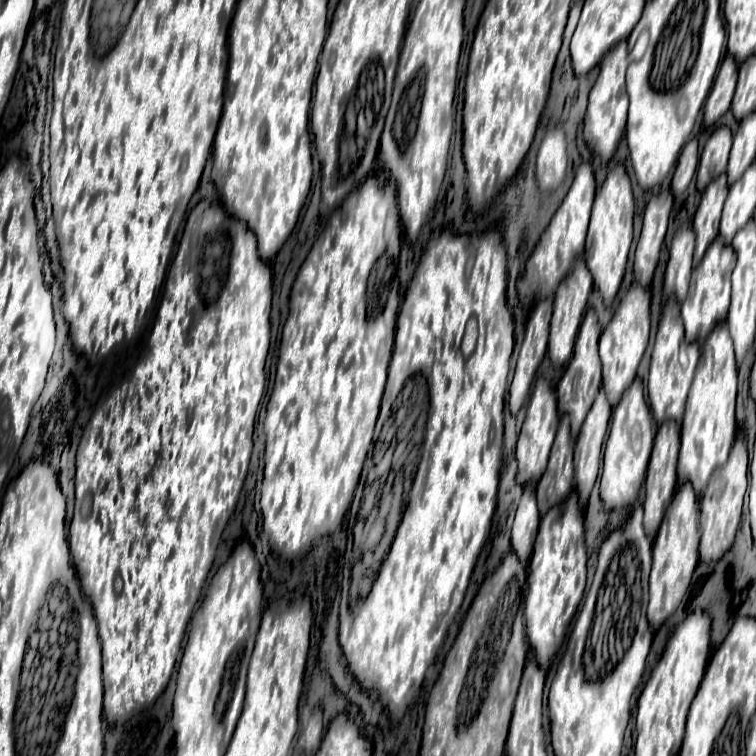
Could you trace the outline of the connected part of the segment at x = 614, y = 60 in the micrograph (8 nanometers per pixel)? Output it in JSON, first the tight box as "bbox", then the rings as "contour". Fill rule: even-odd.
{"bbox":[585,41,629,161],"contour":[[[619,41],[601,61],[601,73],[591,89],[589,95],[589,107],[585,113],[585,139],[591,145],[591,149],[603,159],[609,161],[617,149],[617,143],[625,131],[627,121],[627,93],[625,93],[625,69],[629,65],[629,51],[627,41]]]}

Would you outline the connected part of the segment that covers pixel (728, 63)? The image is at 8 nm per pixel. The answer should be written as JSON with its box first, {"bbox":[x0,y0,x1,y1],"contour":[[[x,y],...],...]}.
{"bbox":[703,55,737,127],"contour":[[[725,55],[715,75],[715,83],[711,87],[707,103],[703,107],[703,119],[707,127],[711,127],[731,107],[735,83],[737,83],[737,63],[735,59],[731,59],[731,55]]]}

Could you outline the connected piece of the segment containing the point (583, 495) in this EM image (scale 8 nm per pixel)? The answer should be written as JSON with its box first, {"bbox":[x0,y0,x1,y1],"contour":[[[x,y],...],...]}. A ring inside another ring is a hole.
{"bbox":[575,385,611,505],"contour":[[[601,385],[595,403],[591,405],[591,411],[583,421],[575,445],[575,487],[579,491],[581,505],[587,505],[589,493],[597,479],[601,463],[601,447],[607,433],[609,417],[611,417],[611,405],[607,403],[607,395]]]}

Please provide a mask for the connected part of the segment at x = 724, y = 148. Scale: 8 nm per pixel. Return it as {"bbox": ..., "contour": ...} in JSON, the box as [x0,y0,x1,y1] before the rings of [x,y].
{"bbox":[697,125,733,191],"contour":[[[721,125],[705,141],[705,147],[699,159],[699,169],[697,169],[697,189],[699,191],[703,191],[709,181],[713,181],[719,173],[725,171],[729,149],[731,149],[731,139],[733,139],[731,129],[727,125]]]}

